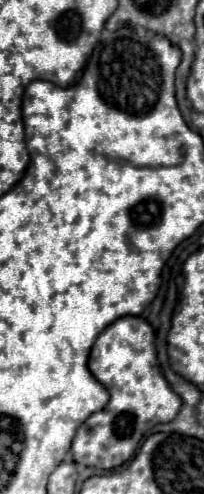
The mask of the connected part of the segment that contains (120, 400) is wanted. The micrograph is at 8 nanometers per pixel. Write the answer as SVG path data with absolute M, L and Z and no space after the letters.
M126 315L108 325L90 351L88 367L110 393L108 413L94 413L84 421L72 441L72 459L100 469L114 469L134 457L140 441L154 425L172 421L182 401L160 375L154 351L154 329L142 317Z

